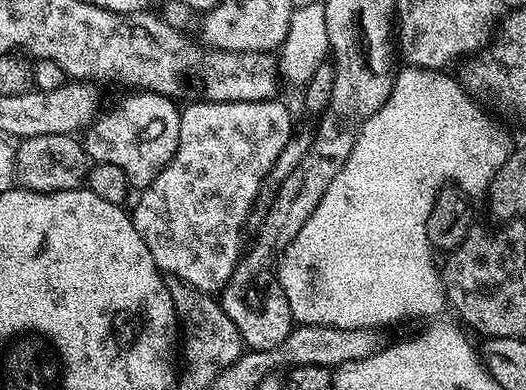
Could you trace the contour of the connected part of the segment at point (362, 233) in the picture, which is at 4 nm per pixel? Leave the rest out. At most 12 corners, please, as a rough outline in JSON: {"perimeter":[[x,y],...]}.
{"perimeter":[[410,66],[277,275],[296,323],[445,308],[427,219],[509,155]]}

